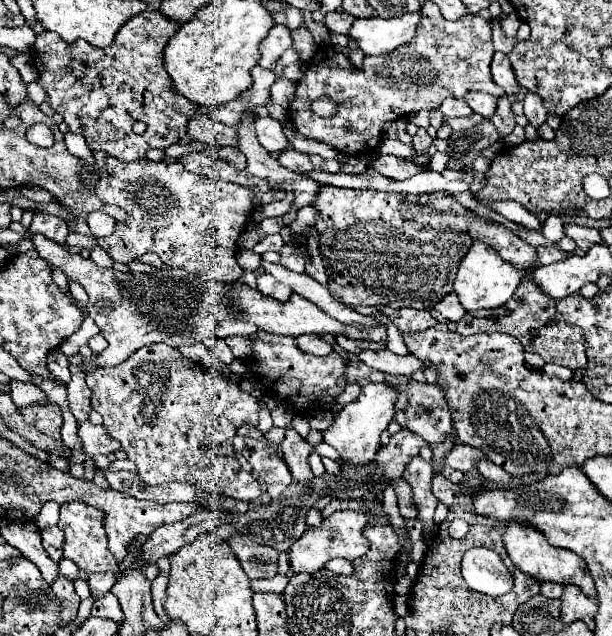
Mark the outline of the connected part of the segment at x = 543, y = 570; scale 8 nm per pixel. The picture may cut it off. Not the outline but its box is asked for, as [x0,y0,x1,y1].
[503,523,595,595]

